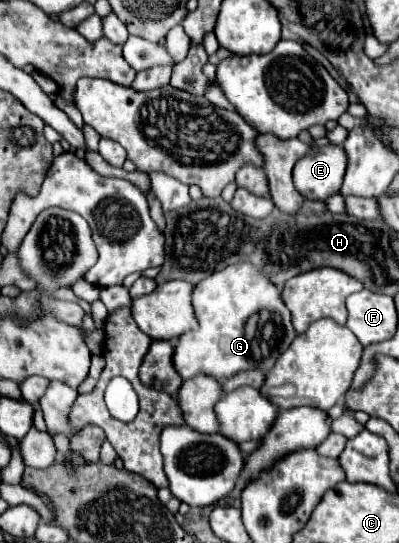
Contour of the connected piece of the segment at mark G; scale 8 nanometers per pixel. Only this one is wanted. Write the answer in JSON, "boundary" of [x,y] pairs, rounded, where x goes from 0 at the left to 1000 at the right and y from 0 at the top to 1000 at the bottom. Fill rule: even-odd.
{"boundary":[[[627,484],[576,488],[491,521],[481,558],[496,606],[446,621],[431,657],[436,680],[456,698],[506,687],[541,702],[566,702],[586,687],[617,680],[652,680],[667,687],[742,621],[727,595],[727,573],[712,565],[702,536]]]}

